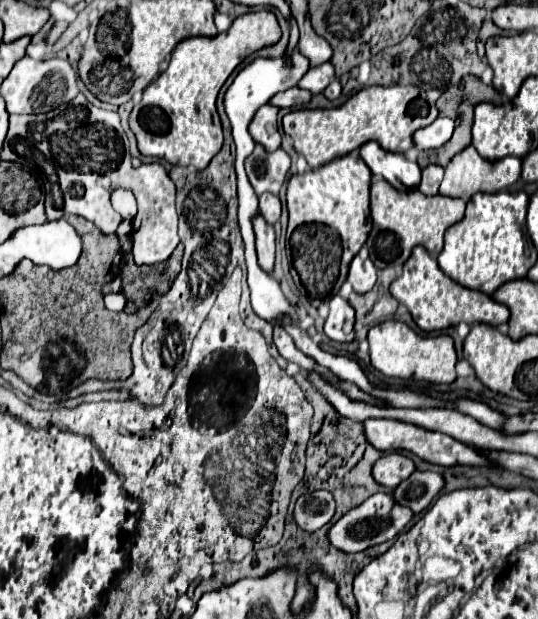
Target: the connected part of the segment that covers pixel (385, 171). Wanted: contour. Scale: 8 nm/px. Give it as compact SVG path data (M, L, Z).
M365 142L359 150L369 170L375 176L385 178L397 190L415 190L419 186L421 168L417 162L409 160L405 154L387 152L377 142Z

